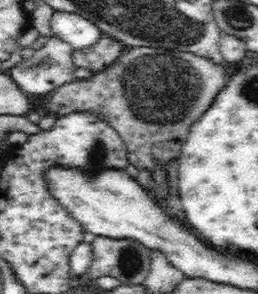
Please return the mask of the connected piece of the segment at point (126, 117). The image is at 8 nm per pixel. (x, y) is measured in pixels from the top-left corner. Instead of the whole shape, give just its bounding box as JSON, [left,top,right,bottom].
[47,47,230,174]

